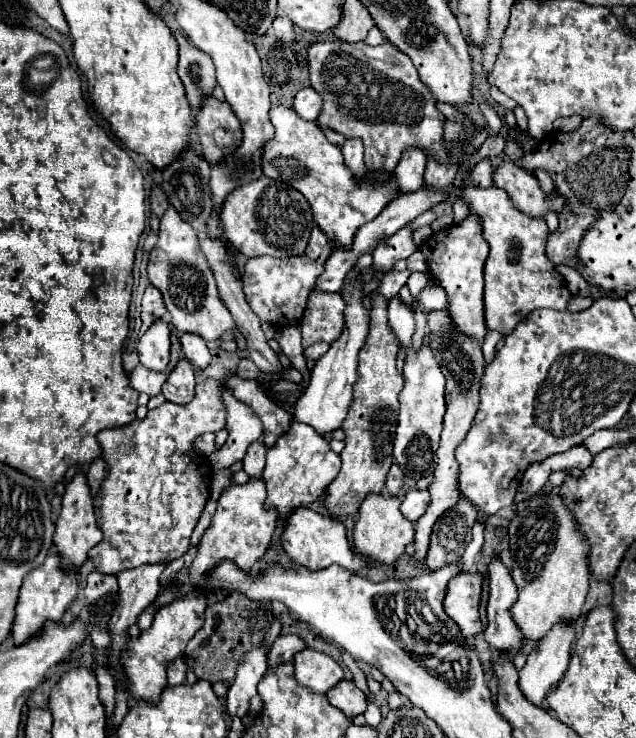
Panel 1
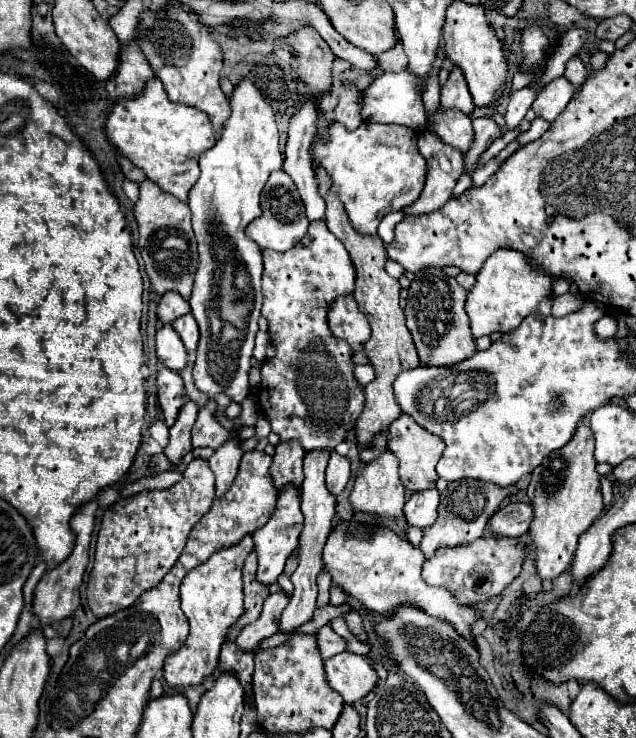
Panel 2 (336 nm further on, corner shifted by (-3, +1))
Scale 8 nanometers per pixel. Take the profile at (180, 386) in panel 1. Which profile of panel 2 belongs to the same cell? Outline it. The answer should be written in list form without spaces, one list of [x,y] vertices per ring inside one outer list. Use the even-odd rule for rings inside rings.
[[[185,402],[181,408],[181,414],[175,422],[175,426],[169,430],[169,444],[165,448],[165,456],[171,466],[181,464],[181,458],[191,452],[191,428],[197,418],[197,404],[195,402]]]

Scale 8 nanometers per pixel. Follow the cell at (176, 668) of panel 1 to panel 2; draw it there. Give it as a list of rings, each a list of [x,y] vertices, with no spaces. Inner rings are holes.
[[[245,536],[239,544],[231,548],[221,548],[211,554],[205,564],[193,568],[181,584],[181,610],[189,620],[189,636],[177,652],[169,652],[163,674],[171,688],[199,686],[207,676],[211,676],[219,664],[219,650],[227,638],[229,628],[243,616],[243,580],[241,566],[253,548],[253,538]]]

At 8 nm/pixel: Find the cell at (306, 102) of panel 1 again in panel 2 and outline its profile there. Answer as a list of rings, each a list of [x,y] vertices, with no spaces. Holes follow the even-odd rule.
[[[405,68],[401,72],[383,72],[381,76],[377,76],[373,80],[373,84],[365,90],[363,94],[363,118],[369,120],[369,122],[381,122],[381,124],[403,124],[403,126],[409,126],[409,128],[423,128],[427,126],[427,114],[425,114],[425,108],[423,108],[423,102],[421,102],[421,92],[415,88],[415,80],[411,80],[411,70]]]

